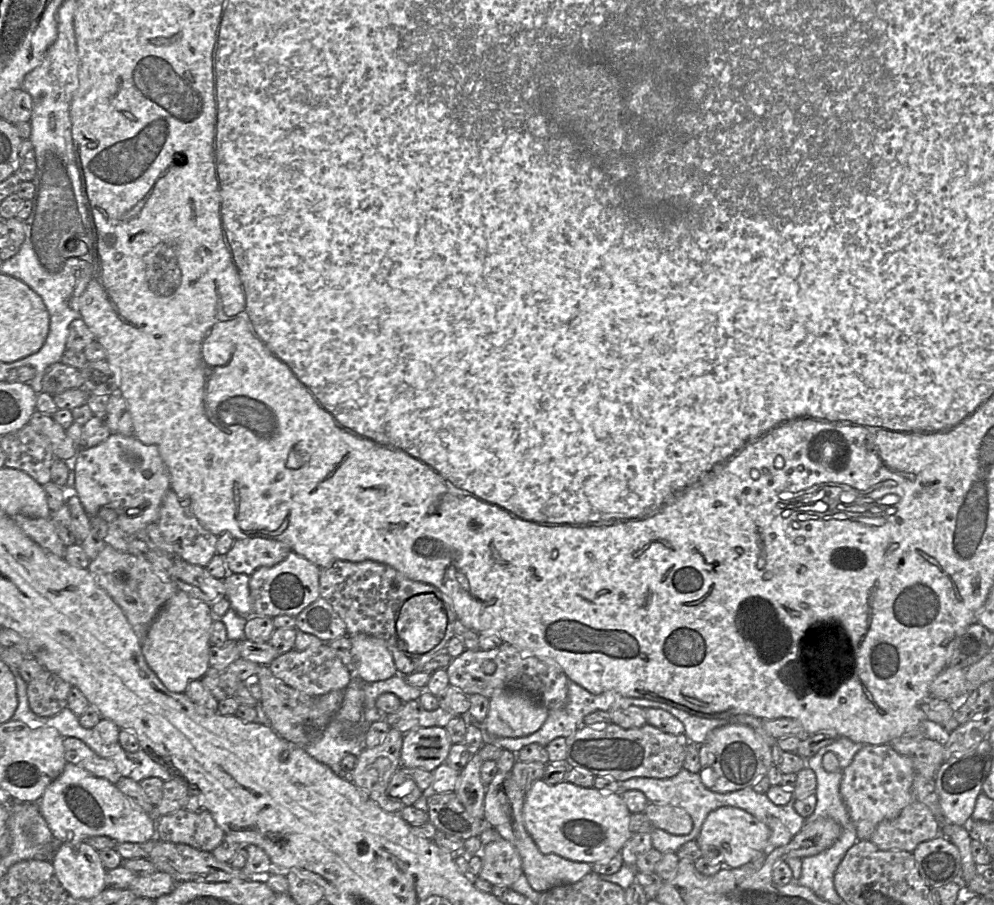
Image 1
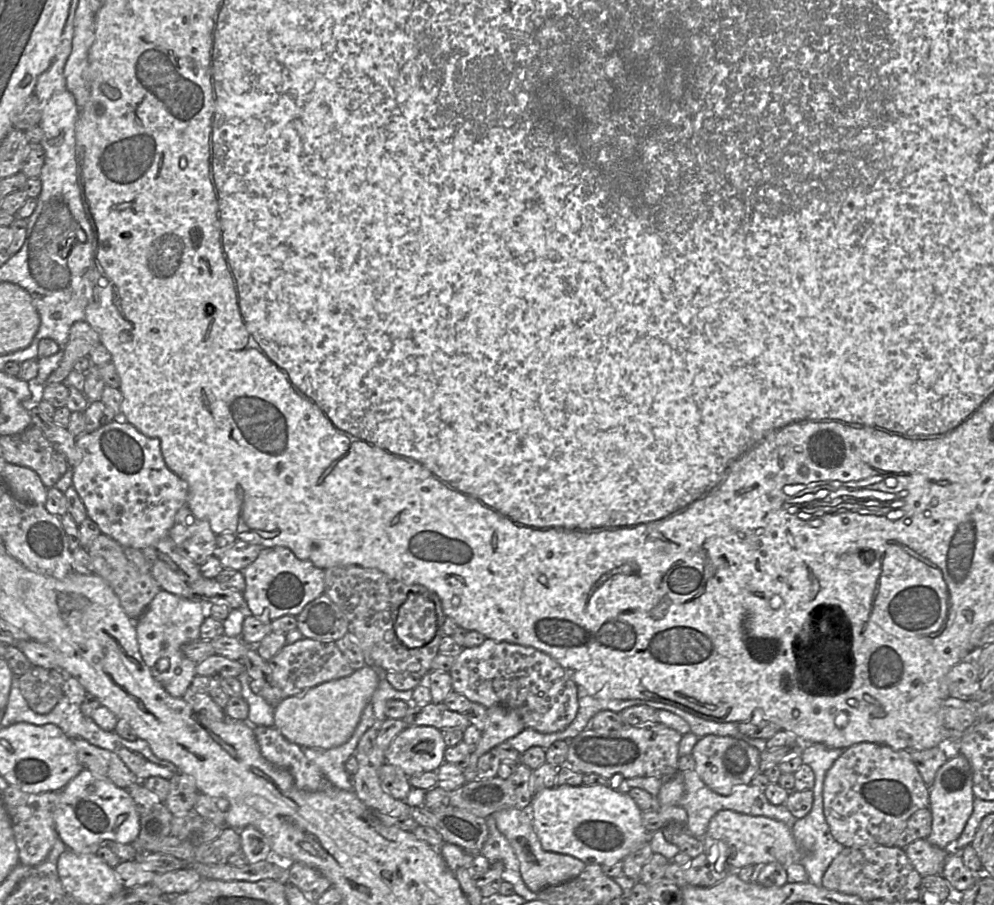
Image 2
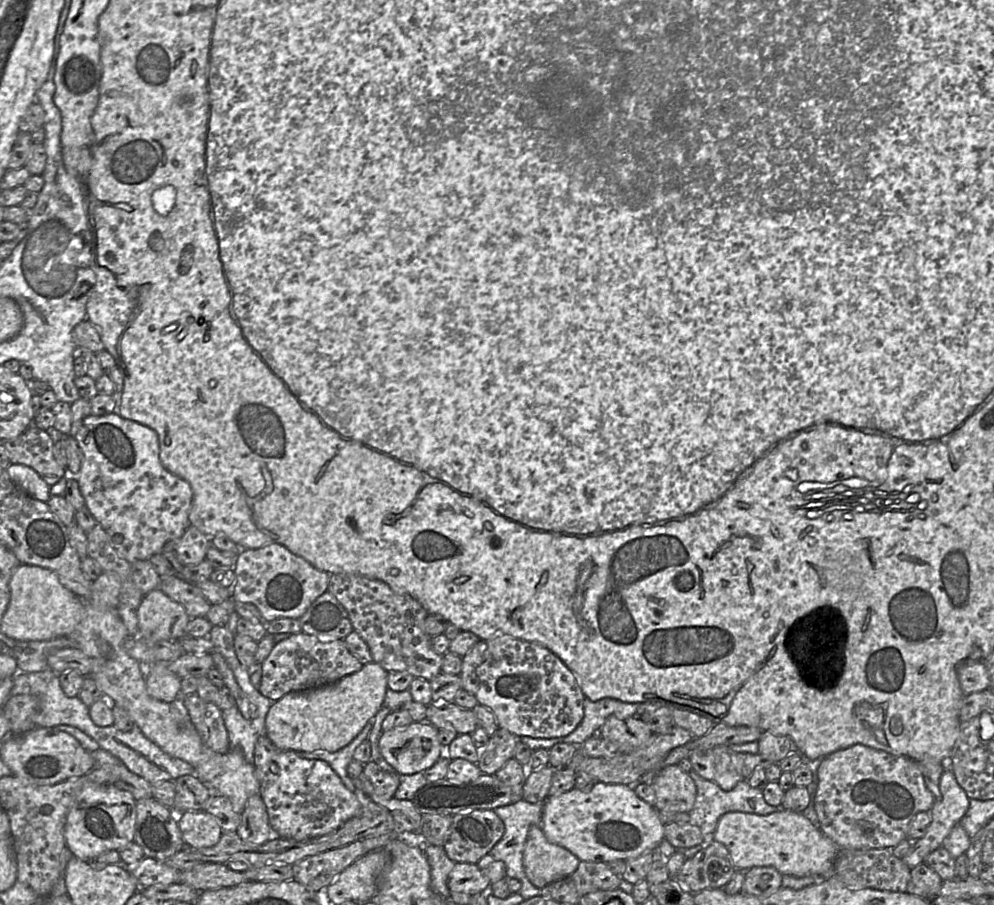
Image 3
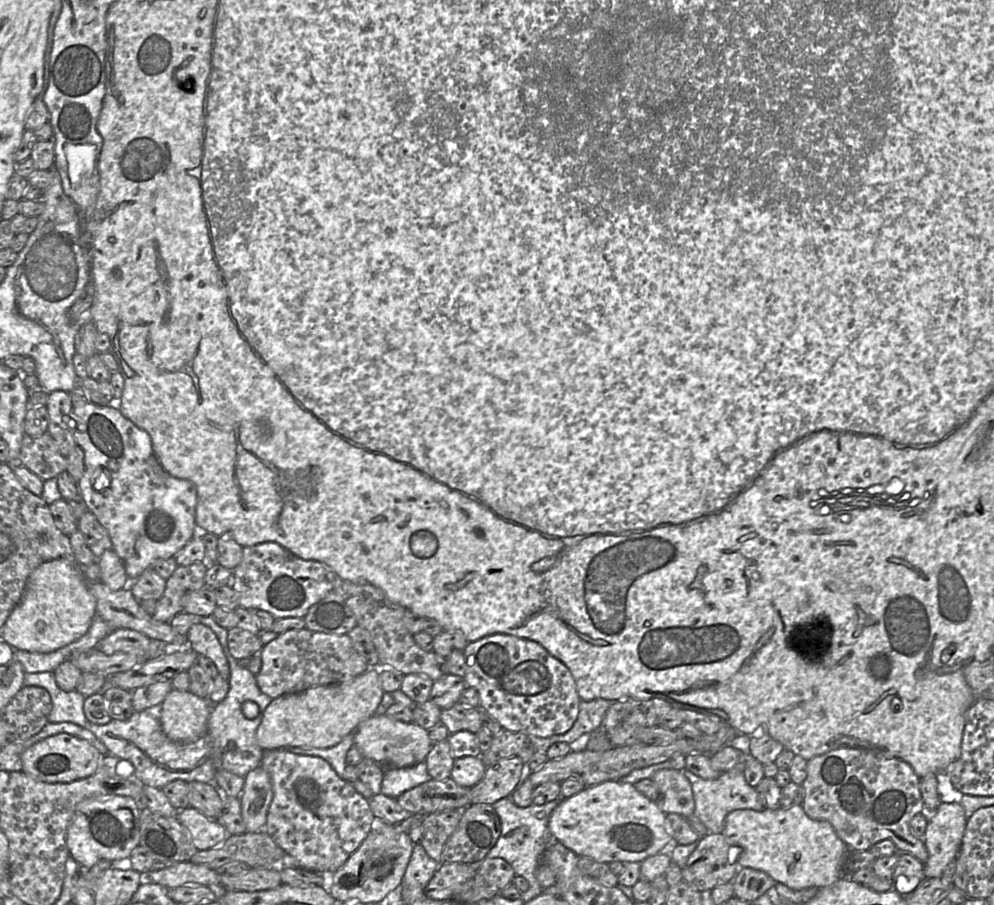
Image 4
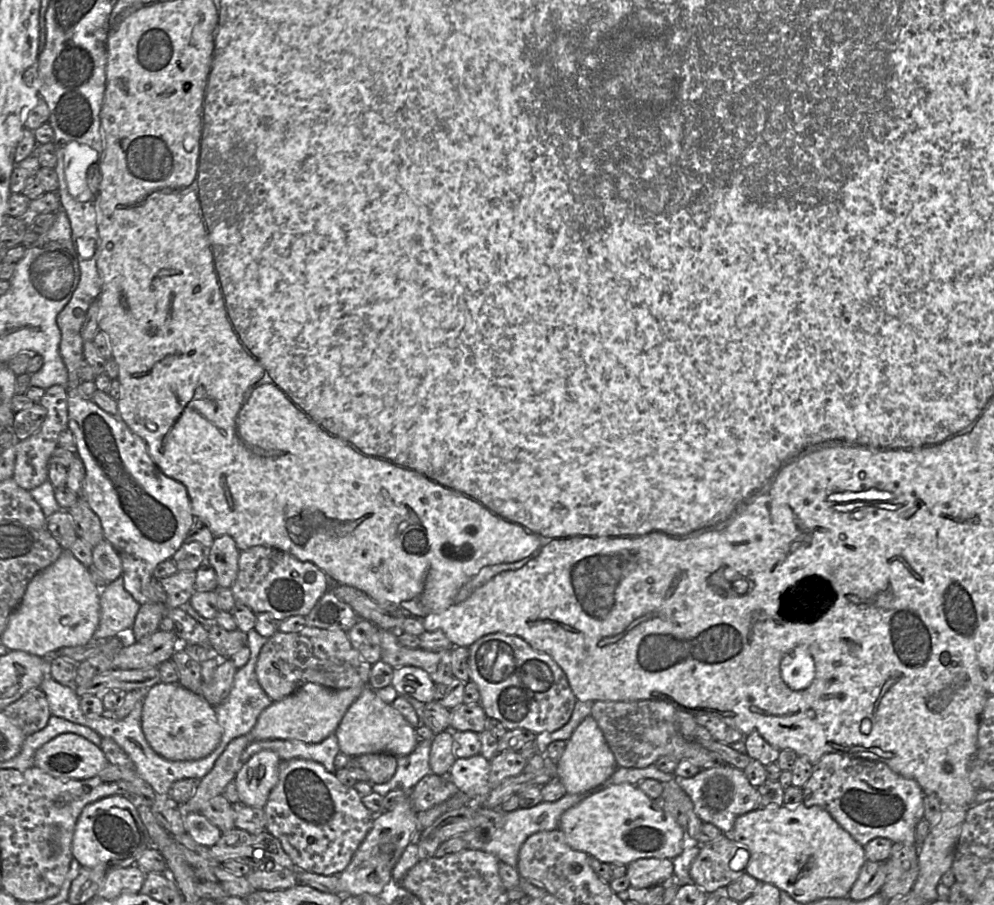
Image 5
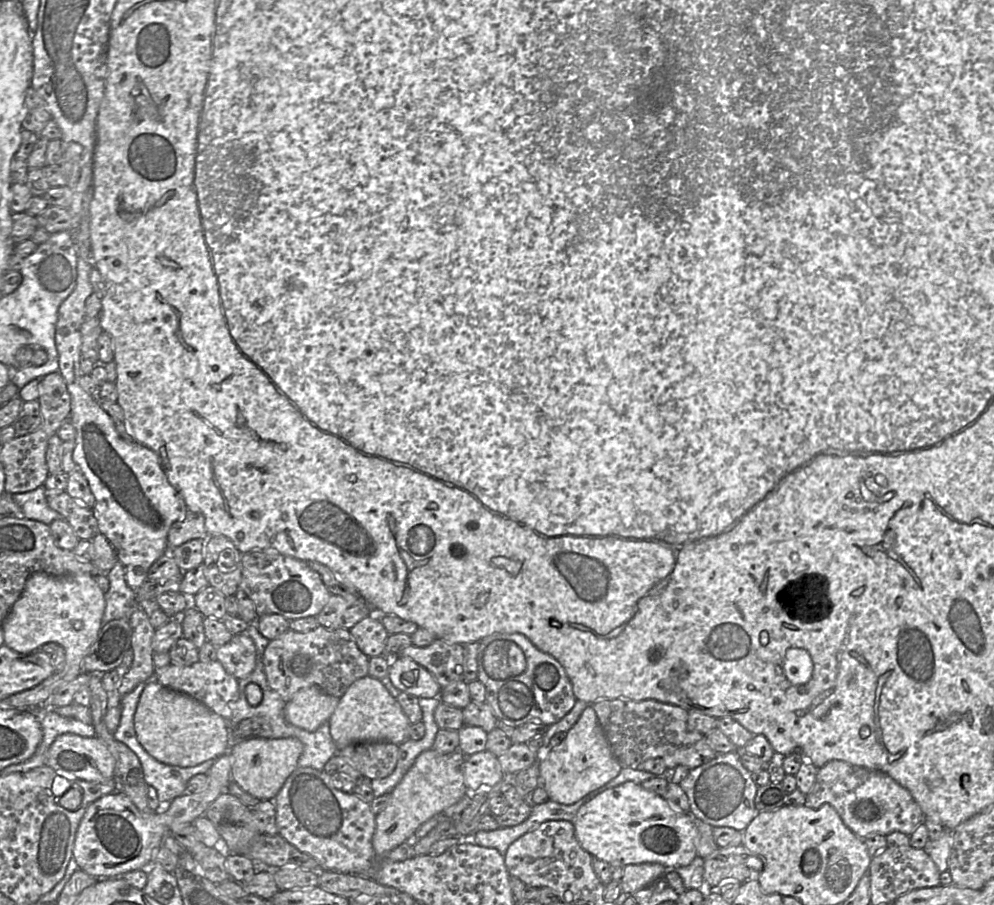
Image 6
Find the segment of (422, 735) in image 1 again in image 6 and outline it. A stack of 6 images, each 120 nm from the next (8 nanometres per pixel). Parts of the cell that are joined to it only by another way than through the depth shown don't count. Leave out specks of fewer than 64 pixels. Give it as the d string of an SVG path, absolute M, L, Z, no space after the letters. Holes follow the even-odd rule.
M370 675L349 686L329 719L330 735L337 750L363 742L389 742L399 746L410 739L410 725L397 699L380 680Z

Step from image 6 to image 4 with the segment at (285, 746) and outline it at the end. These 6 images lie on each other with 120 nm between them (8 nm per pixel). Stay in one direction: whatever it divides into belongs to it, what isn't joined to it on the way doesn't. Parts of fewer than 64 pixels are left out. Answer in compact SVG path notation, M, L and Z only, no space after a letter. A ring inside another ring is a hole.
M261 766L244 777L239 801L246 832L259 832L264 829L272 797L271 779Z

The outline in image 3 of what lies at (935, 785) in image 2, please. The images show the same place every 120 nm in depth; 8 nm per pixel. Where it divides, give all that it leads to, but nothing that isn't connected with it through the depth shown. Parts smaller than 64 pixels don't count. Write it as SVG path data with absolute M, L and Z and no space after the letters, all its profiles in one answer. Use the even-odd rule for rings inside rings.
M945 768L939 782L941 799L935 800L931 810L931 822L926 834L915 841L905 856L903 862L909 867L925 862L926 857L939 847L951 832L952 828L960 823L965 816L969 801L967 794L958 784L950 768Z

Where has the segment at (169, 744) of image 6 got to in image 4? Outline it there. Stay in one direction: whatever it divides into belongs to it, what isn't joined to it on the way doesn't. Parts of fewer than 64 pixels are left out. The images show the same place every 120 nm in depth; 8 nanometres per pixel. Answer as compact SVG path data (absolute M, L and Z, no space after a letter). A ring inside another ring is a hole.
M171 690L160 704L164 734L174 742L191 743L208 729L211 704L190 691Z

